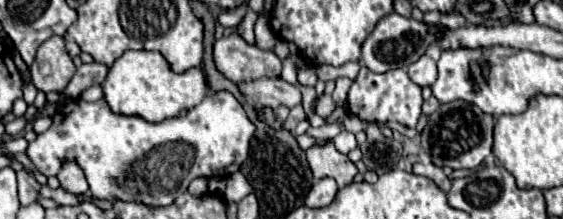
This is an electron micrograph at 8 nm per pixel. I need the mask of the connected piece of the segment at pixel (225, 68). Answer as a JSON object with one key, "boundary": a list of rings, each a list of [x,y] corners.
{"boundary":[[[236,33],[226,35],[214,43],[214,59],[218,71],[234,83],[248,83],[260,77],[276,79],[282,71],[282,61],[274,51],[262,51],[256,45],[246,43]]]}

